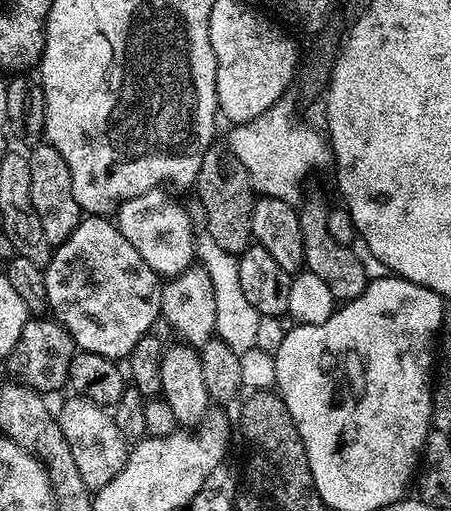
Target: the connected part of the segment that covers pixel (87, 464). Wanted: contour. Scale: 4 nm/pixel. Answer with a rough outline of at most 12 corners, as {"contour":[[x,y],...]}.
{"contour":[[74,394],[56,412],[96,493],[125,463],[106,408]]}

